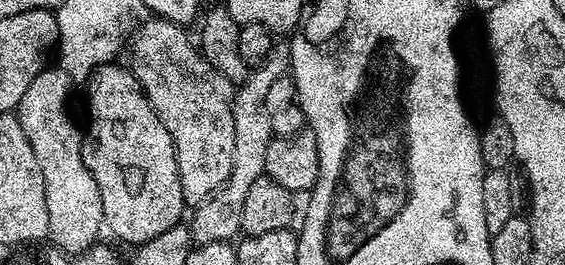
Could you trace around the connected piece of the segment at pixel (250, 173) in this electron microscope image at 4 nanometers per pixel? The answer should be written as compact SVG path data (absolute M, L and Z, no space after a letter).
M286 43L275 44L273 51L264 59L264 63L249 70L243 85L237 86L232 107L232 127L236 131L236 151L232 151L232 171L230 178L208 201L202 202L193 210L194 218L188 221L191 238L198 245L207 245L224 241L233 242L240 233L240 211L244 208L244 199L256 178L266 172L264 155L271 137L272 127L266 118L266 96L276 79L290 73L290 47Z

